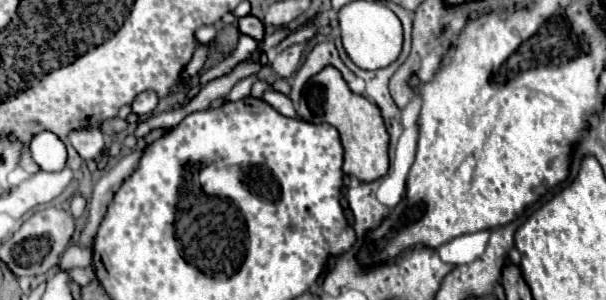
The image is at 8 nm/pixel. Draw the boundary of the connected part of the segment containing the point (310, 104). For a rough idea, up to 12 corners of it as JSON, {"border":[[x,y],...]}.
{"border":[[339,70],[305,84],[297,118],[339,130],[343,172],[387,174],[389,134],[379,108]]}

